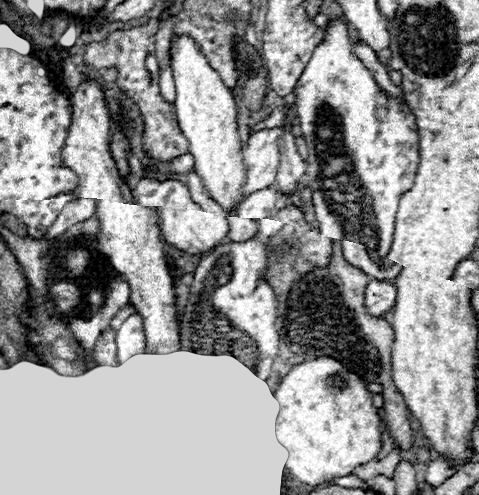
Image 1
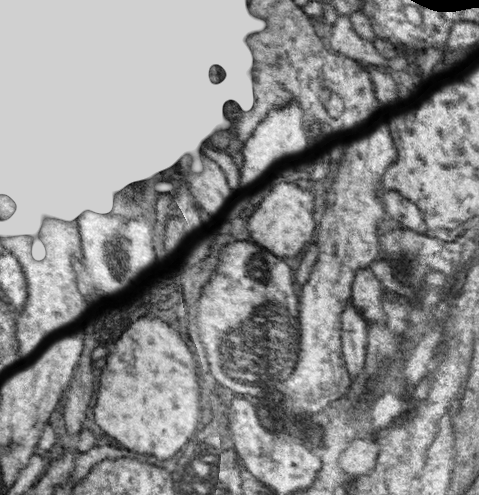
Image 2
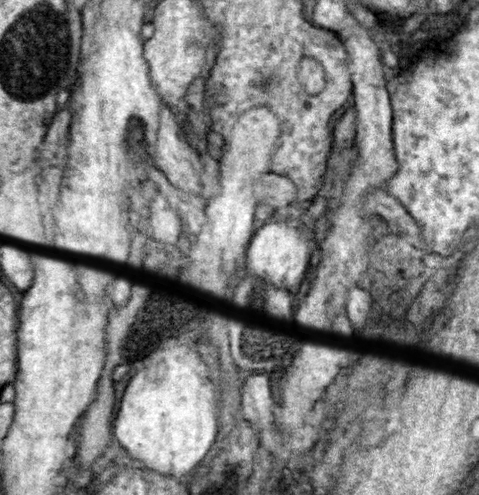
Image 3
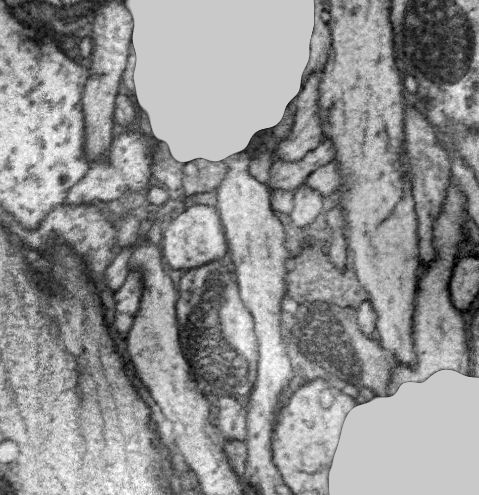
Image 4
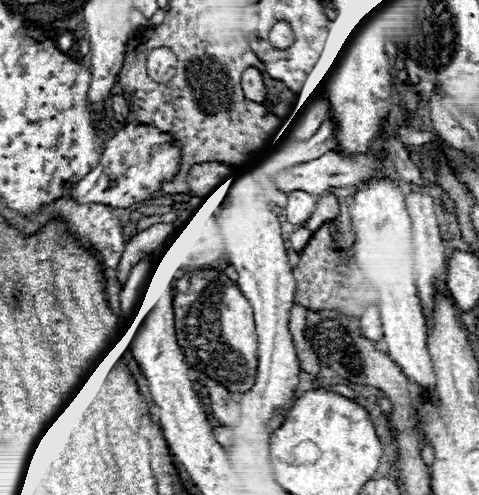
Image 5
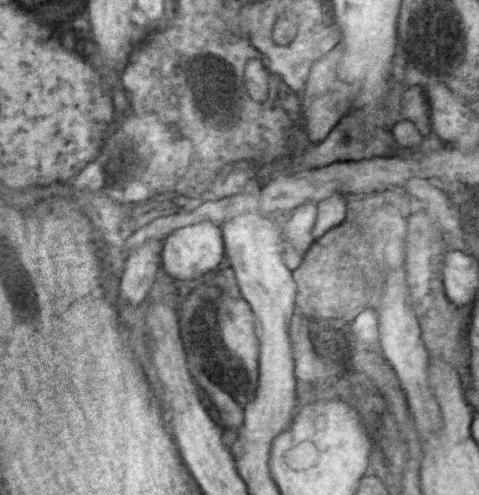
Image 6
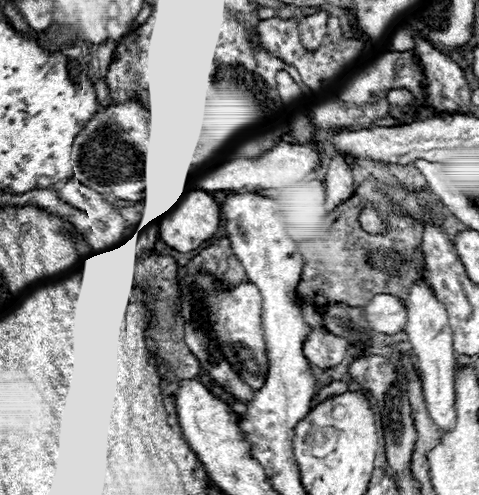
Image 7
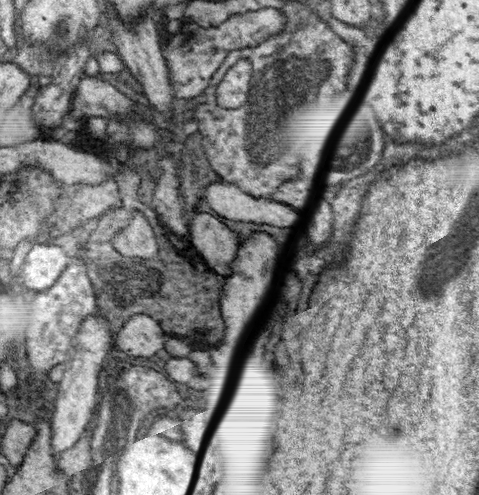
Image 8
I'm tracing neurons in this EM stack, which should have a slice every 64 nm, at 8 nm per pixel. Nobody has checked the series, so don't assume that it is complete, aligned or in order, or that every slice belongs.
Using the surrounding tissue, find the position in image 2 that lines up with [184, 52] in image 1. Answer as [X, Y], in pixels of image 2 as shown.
[298, 89]

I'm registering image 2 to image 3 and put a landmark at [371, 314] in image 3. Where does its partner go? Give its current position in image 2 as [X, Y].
[376, 292]

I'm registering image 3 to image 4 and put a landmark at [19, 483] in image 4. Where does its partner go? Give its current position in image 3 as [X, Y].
[466, 464]

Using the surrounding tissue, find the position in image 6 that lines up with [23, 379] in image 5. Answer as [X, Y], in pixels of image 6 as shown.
[22, 375]

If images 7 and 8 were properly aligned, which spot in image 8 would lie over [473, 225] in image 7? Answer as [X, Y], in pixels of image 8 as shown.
[36, 240]

